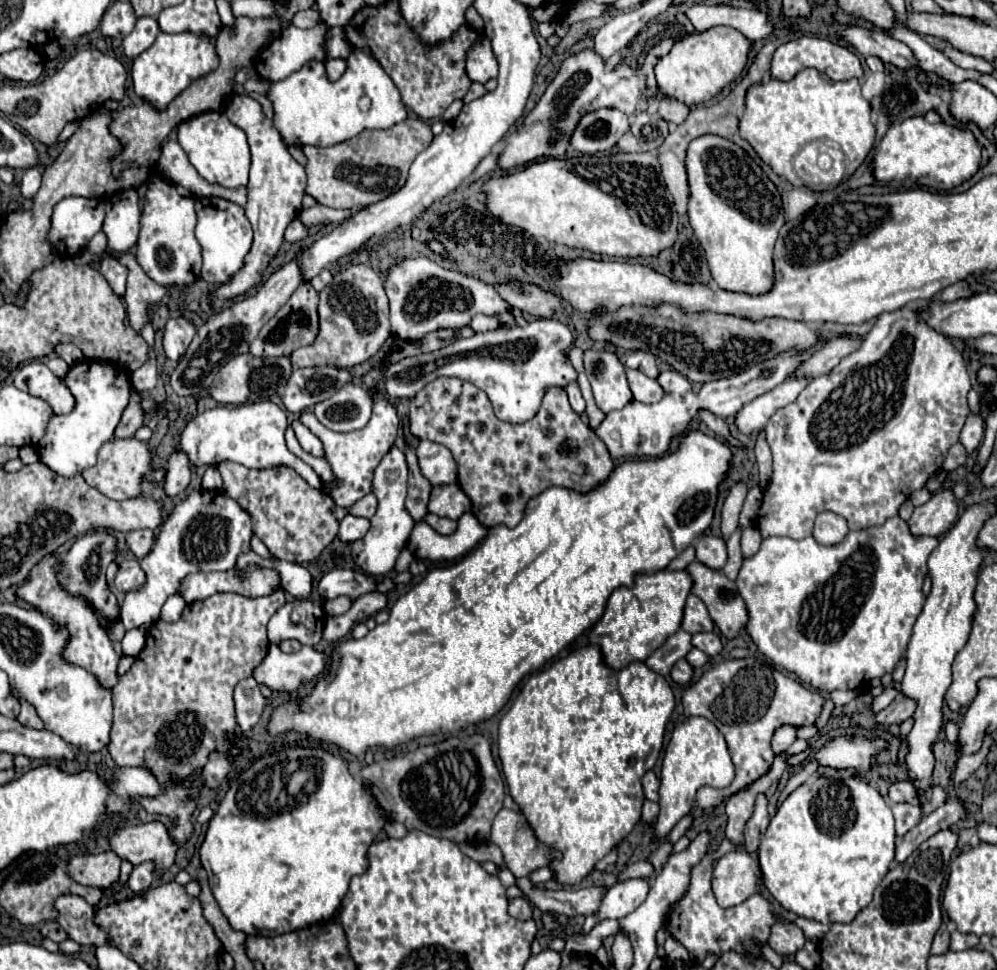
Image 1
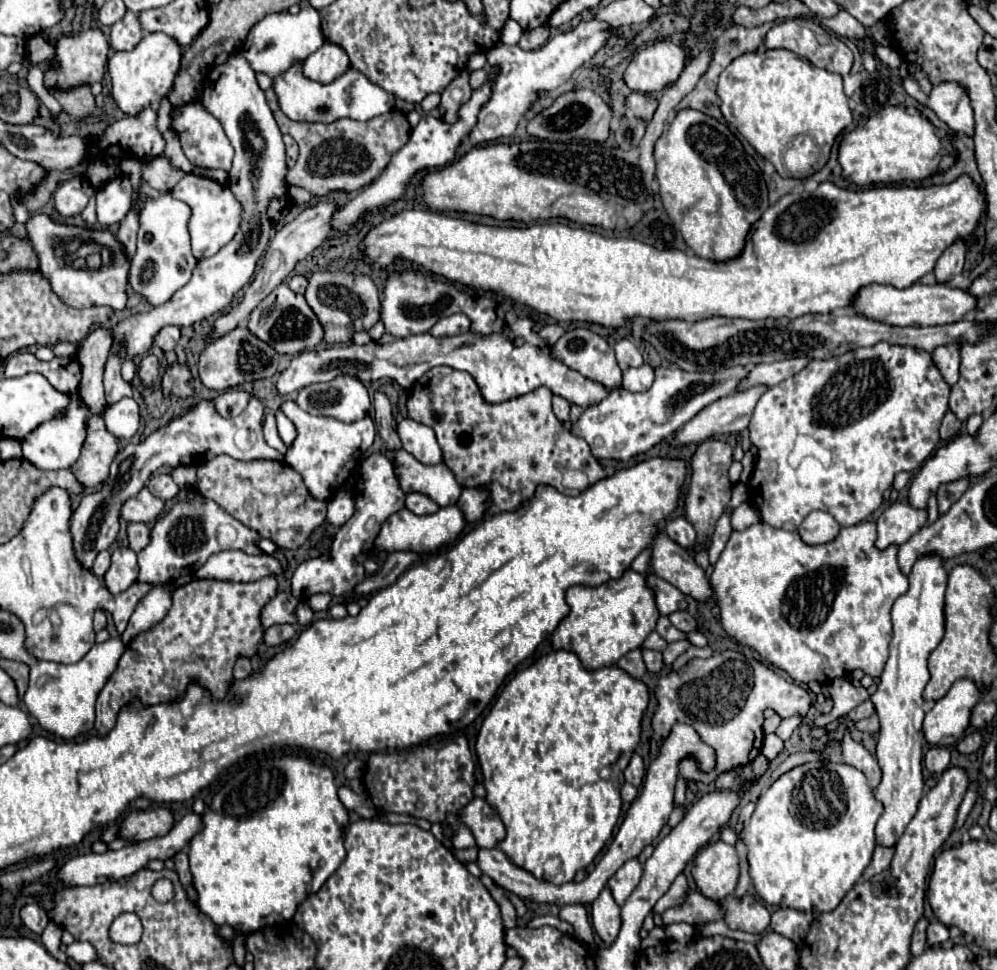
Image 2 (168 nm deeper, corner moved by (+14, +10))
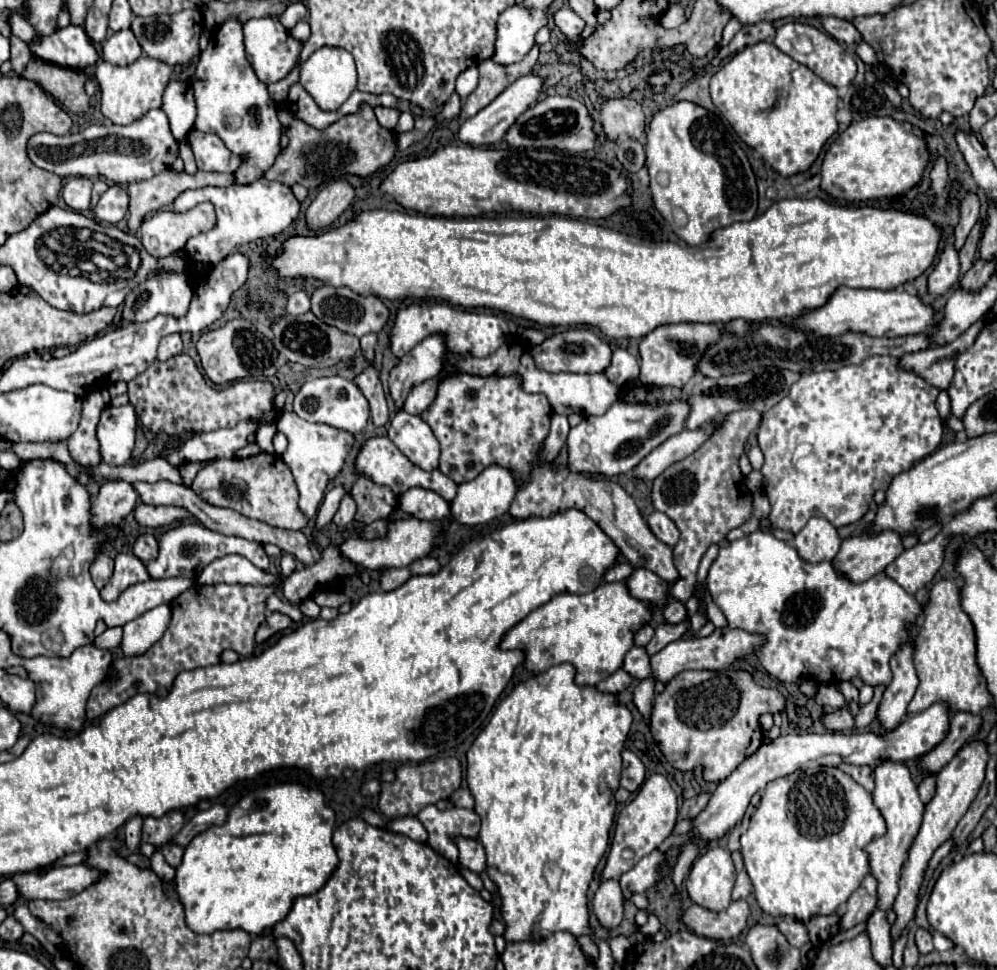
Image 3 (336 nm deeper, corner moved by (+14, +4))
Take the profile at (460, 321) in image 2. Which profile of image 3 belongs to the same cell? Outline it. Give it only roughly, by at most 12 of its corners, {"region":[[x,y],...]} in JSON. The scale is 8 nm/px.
{"region":[[431,335],[389,373],[397,409],[415,385],[439,375],[443,337]]}

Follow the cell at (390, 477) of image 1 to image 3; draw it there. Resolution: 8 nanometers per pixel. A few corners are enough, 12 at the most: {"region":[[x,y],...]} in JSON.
{"region":[[361,477],[351,495],[355,519],[387,519],[397,507],[389,487]]}

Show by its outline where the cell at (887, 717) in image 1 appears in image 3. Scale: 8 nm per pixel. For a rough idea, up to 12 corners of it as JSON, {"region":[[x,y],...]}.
{"region":[[849,709],[827,711],[821,715],[829,731],[847,731],[853,727]]}

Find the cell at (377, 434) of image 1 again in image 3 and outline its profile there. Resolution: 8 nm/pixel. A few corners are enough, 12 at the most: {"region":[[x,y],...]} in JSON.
{"region":[[281,413],[281,455],[313,519],[353,435]]}

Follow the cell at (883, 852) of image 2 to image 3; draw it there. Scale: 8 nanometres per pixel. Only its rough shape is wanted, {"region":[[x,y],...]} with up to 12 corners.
{"region":[[867,875],[847,901],[841,929],[863,923],[877,905],[877,881]]}

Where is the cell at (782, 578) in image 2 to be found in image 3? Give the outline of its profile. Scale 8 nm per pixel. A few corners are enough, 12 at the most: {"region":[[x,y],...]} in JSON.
{"region":[[765,531],[705,583],[783,683],[887,687],[921,601]]}

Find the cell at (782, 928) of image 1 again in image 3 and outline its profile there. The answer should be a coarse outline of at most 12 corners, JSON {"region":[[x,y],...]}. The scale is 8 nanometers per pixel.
{"region":[[747,901],[715,913],[691,905],[683,915],[695,935],[729,941],[749,919]]}

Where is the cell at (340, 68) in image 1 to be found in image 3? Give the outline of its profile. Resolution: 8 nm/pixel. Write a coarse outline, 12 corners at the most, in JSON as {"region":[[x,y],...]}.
{"region":[[321,47],[299,83],[325,111],[339,109],[357,87],[353,57]]}

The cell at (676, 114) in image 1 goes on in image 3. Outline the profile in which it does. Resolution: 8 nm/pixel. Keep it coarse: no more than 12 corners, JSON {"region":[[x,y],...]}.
{"region":[[631,97],[603,101],[599,121],[609,141],[639,139],[647,117]]}

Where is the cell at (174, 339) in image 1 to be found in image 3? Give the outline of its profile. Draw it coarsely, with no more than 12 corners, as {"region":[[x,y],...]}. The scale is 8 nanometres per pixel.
{"region":[[179,333],[161,339],[157,359],[169,361],[183,351]]}

